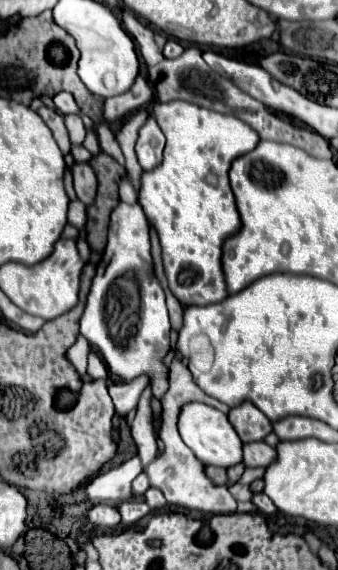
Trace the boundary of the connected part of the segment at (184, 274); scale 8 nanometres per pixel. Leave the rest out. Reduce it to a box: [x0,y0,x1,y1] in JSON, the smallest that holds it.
[140,100,258,306]

